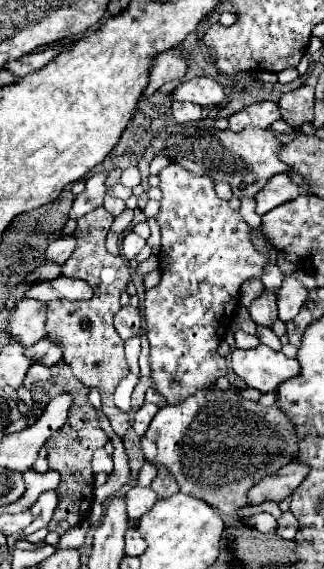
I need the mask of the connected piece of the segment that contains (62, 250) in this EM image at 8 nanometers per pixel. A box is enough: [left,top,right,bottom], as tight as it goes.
[45,237,75,263]

